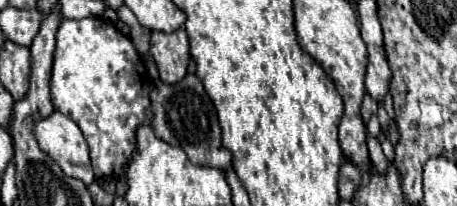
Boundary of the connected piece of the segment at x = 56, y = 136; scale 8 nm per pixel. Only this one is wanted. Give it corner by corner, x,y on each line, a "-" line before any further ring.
60,111
40,119
32,127
40,149
60,165
60,169
74,179
90,185
94,181
88,145
80,127

